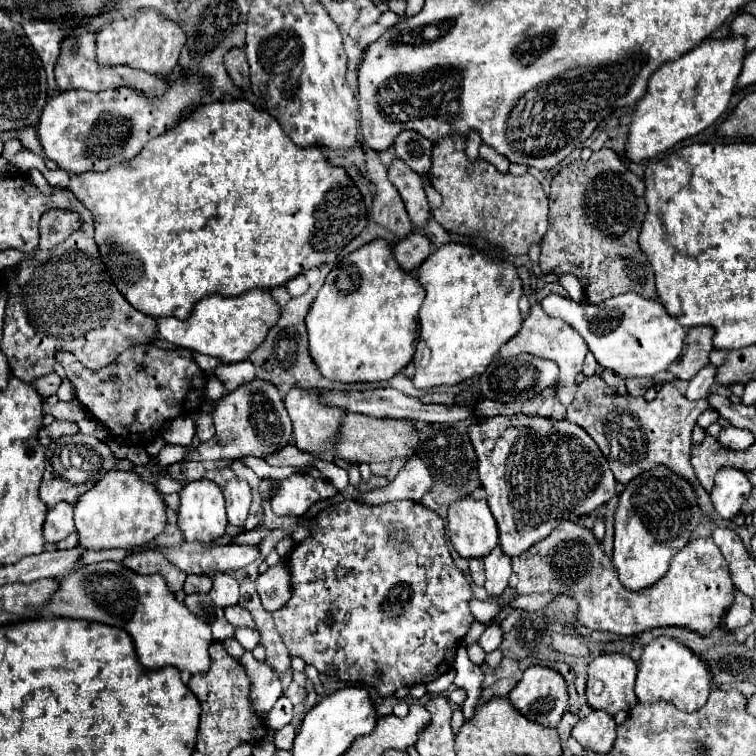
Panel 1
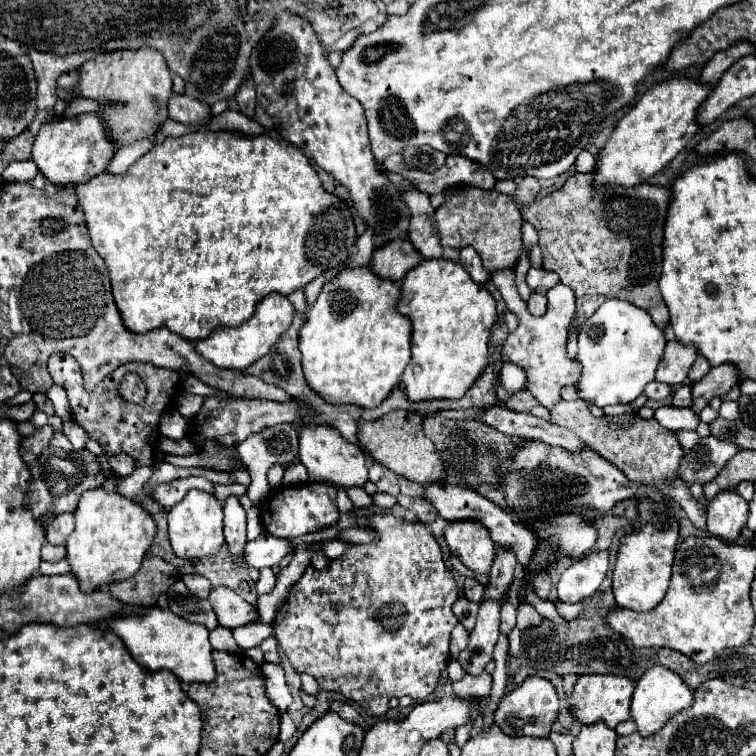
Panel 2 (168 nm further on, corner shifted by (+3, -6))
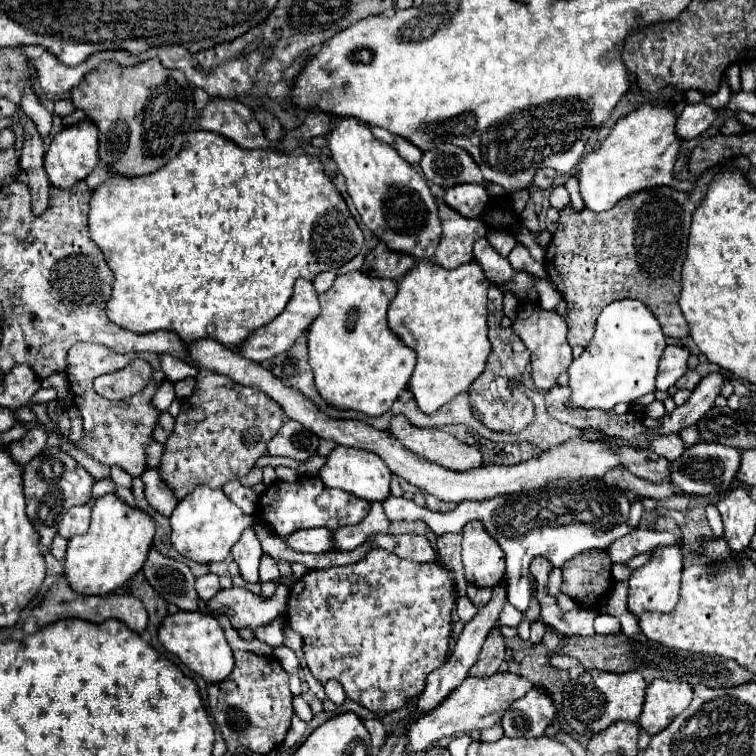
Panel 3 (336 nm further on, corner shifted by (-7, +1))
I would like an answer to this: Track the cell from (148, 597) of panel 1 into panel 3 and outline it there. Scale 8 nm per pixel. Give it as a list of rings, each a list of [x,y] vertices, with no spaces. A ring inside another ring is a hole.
[[[178,611],[174,615],[168,617],[170,621],[162,621],[162,625],[158,627],[158,641],[162,643],[162,647],[180,657],[180,661],[194,673],[198,673],[204,681],[208,683],[218,683],[222,679],[226,679],[234,667],[234,657],[232,657],[232,649],[226,643],[224,631],[218,625],[218,621],[212,615],[194,611]]]

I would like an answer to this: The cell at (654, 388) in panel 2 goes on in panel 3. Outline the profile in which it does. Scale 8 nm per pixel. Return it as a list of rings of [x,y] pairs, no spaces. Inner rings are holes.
[[[686,371],[684,377],[676,383],[676,387],[678,389],[690,389],[692,391],[698,385],[698,381],[700,381],[700,375],[696,371]]]

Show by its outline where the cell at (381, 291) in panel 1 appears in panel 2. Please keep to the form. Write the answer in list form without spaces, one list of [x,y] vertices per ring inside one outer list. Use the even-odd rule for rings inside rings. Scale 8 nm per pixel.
[[[368,266],[340,272],[324,284],[300,330],[308,386],[328,404],[376,408],[400,382],[410,362],[410,320],[396,312],[400,286],[380,280]]]

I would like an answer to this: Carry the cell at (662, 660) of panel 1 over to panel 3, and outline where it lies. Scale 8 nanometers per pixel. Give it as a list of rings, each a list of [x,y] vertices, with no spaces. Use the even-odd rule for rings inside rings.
[[[654,679],[646,689],[644,709],[638,723],[648,735],[668,727],[676,715],[680,715],[692,701],[692,687],[684,681]]]

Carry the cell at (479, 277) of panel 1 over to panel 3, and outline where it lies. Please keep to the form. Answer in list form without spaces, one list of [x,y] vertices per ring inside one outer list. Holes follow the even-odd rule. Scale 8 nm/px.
[[[424,259],[418,261],[418,265],[410,269],[406,277],[400,279],[398,293],[388,309],[388,325],[418,355],[416,369],[410,377],[410,391],[424,413],[434,413],[438,407],[446,405],[462,391],[468,391],[470,385],[476,381],[476,377],[484,371],[486,359],[490,355],[488,307],[486,307],[488,287],[490,281],[486,281],[486,275],[482,273],[482,267],[476,261],[464,263],[456,269],[444,269],[442,265]]]

